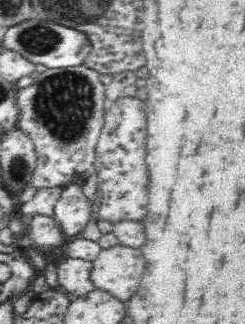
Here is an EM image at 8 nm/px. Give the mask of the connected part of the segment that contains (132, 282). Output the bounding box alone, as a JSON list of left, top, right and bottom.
[90,243,145,303]

